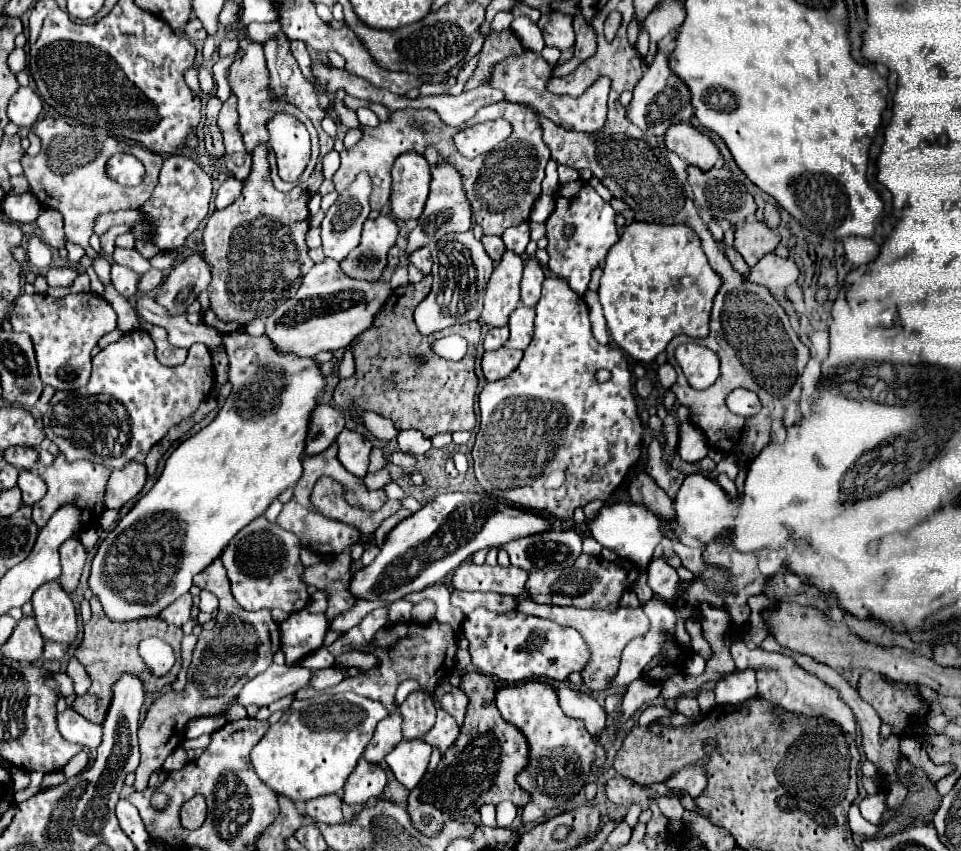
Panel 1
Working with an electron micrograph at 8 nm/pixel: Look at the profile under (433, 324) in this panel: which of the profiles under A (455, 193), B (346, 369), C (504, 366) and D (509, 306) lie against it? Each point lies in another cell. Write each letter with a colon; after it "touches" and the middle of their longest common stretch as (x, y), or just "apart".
A: touches (450, 232)
B: apart
C: apart
D: touches (484, 291)

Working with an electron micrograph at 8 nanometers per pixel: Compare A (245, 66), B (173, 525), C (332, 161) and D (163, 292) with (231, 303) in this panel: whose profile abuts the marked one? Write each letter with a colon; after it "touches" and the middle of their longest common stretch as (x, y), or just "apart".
A: touches (268, 165)
B: touches (233, 332)
C: touches (322, 168)
D: touches (209, 269)

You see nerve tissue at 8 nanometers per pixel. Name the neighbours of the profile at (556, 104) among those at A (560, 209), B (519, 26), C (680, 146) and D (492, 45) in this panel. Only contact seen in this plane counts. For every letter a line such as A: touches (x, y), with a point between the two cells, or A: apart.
A: apart
B: touches (533, 50)
C: apart
D: touches (503, 60)

